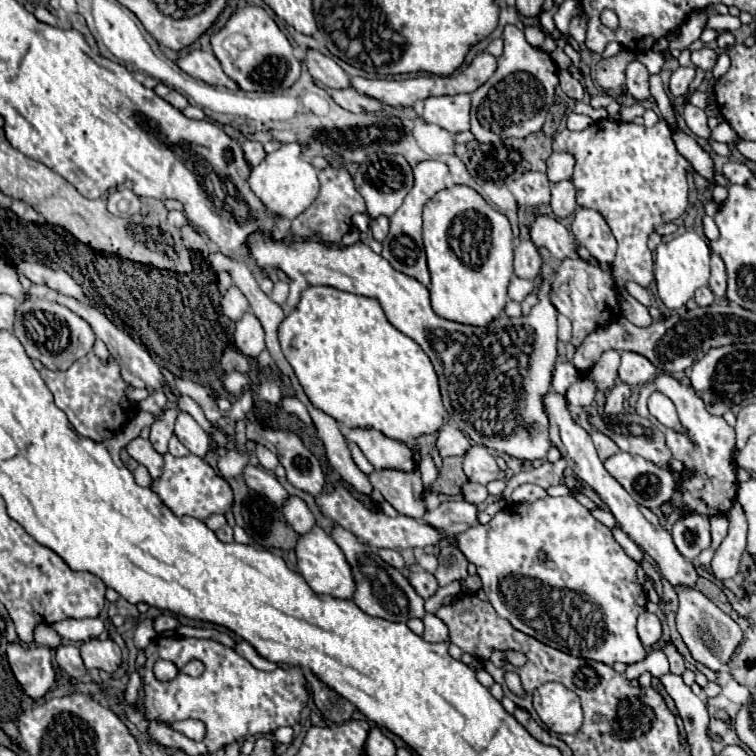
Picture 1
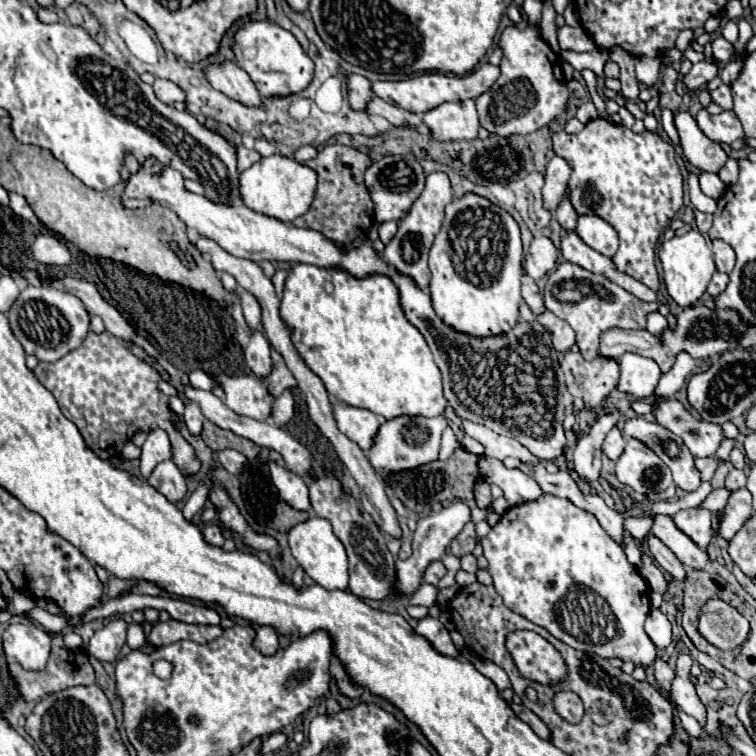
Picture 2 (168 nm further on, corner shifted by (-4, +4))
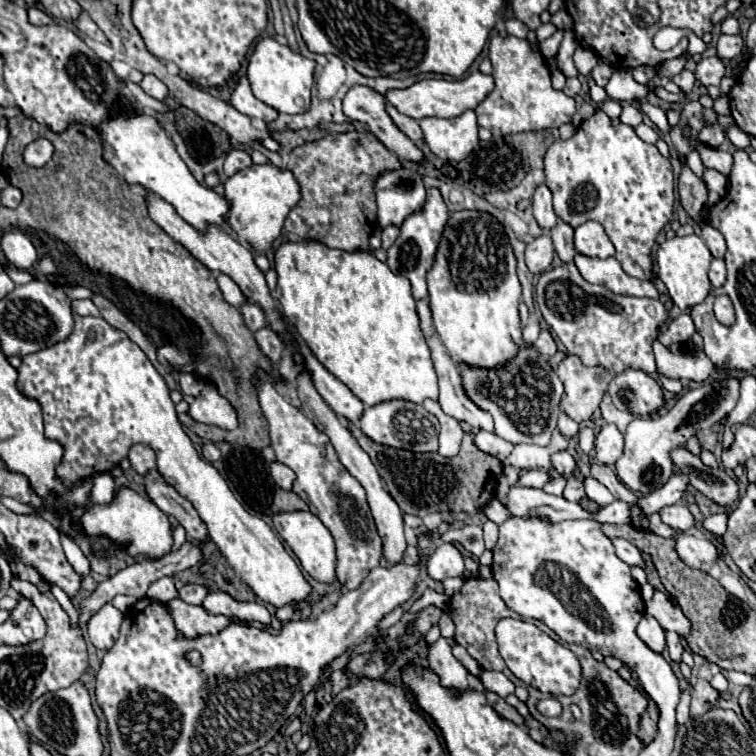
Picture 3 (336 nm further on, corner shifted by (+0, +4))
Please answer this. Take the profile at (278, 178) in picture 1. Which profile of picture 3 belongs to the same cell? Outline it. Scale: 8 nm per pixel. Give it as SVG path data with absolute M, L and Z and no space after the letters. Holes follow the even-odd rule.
M253 164L239 170L225 182L225 198L231 204L227 224L241 242L251 244L257 250L267 250L271 242L281 234L285 218L293 206L301 200L301 188L289 170L273 164Z

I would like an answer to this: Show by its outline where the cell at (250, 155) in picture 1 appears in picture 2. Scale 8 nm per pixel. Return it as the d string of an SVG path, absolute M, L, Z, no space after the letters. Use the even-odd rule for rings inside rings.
M239 146L239 148L237 148L237 172L247 170L249 166L253 166L253 164L259 162L259 160L261 160L261 156L259 156L255 150L245 148L245 146Z

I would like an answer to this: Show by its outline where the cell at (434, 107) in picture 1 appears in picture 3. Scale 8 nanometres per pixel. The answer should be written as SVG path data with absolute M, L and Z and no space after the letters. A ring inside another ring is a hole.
M473 110L457 118L421 118L419 124L429 150L445 160L463 160L479 142Z

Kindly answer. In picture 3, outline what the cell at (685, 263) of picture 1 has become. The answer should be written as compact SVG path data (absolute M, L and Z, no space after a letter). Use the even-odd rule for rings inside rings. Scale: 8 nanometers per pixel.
M697 234L691 236L675 236L671 240L665 240L659 244L657 248L657 264L659 264L659 280L667 286L671 300L681 308L681 310L689 310L697 304L701 304L709 290L709 264L711 264L713 256L709 252L709 248L703 244L703 240Z

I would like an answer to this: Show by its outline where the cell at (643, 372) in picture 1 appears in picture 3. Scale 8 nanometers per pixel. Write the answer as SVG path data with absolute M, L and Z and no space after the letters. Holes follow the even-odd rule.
M627 368L621 374L617 374L609 384L609 394L613 398L613 404L619 410L629 410L631 414L645 416L645 414L651 414L663 406L663 390L657 384L657 380L651 378L649 374L645 374L643 370L637 370L637 368Z

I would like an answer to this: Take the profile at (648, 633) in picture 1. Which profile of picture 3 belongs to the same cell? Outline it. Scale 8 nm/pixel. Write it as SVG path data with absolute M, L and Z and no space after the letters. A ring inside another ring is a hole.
M645 614L645 616L641 618L641 622L639 622L639 626L637 626L637 634L639 634L639 638L641 638L651 650L663 652L663 648L665 648L665 632L663 632L663 628L659 626L659 622L657 622L653 616Z

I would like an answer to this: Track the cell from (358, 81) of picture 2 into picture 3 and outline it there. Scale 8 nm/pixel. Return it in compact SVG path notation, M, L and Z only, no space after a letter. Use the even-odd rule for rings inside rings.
M363 84L353 86L343 98L343 112L351 120L367 124L369 132L375 134L399 158L413 162L423 160L421 150L393 124L385 112L385 98L377 90Z

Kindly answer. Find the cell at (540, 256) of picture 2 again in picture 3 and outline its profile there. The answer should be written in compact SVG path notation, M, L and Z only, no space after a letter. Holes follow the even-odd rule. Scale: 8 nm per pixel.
M543 234L539 238L533 238L525 250L525 264L527 264L529 272L543 274L545 270L549 270L553 254L555 254L555 248L553 248L553 242L549 236Z

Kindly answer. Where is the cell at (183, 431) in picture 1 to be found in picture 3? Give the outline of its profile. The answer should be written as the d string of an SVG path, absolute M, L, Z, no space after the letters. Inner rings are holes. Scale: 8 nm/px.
M207 384L201 394L189 404L189 416L203 424L215 424L227 430L233 430L237 426L237 414L229 406L225 398L219 396L217 388L213 384Z

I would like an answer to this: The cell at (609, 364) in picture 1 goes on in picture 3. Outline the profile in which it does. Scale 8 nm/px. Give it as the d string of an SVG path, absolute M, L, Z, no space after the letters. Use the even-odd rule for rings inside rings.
M567 354L561 360L557 376L565 386L561 410L579 424L593 418L613 378L613 374L603 366L585 366L575 354Z

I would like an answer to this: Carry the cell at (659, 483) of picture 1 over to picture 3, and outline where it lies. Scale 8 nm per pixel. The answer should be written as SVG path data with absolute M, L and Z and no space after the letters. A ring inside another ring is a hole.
M729 376L717 382L703 382L701 386L685 392L679 396L677 404L657 420L633 420L625 432L625 450L623 456L617 460L617 476L619 480L637 494L651 494L659 490L673 474L673 462L669 452L677 446L687 442L687 436L693 436L701 428L711 428L713 424L721 422L737 404L739 400L739 378Z

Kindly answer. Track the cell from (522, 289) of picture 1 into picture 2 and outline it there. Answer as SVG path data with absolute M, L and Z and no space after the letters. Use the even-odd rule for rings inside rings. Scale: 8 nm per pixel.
M531 278L523 280L521 294L523 294L523 300L527 302L527 306L533 310L533 314L543 314L545 312L545 308L543 308L543 296L539 294L535 280L531 280Z

